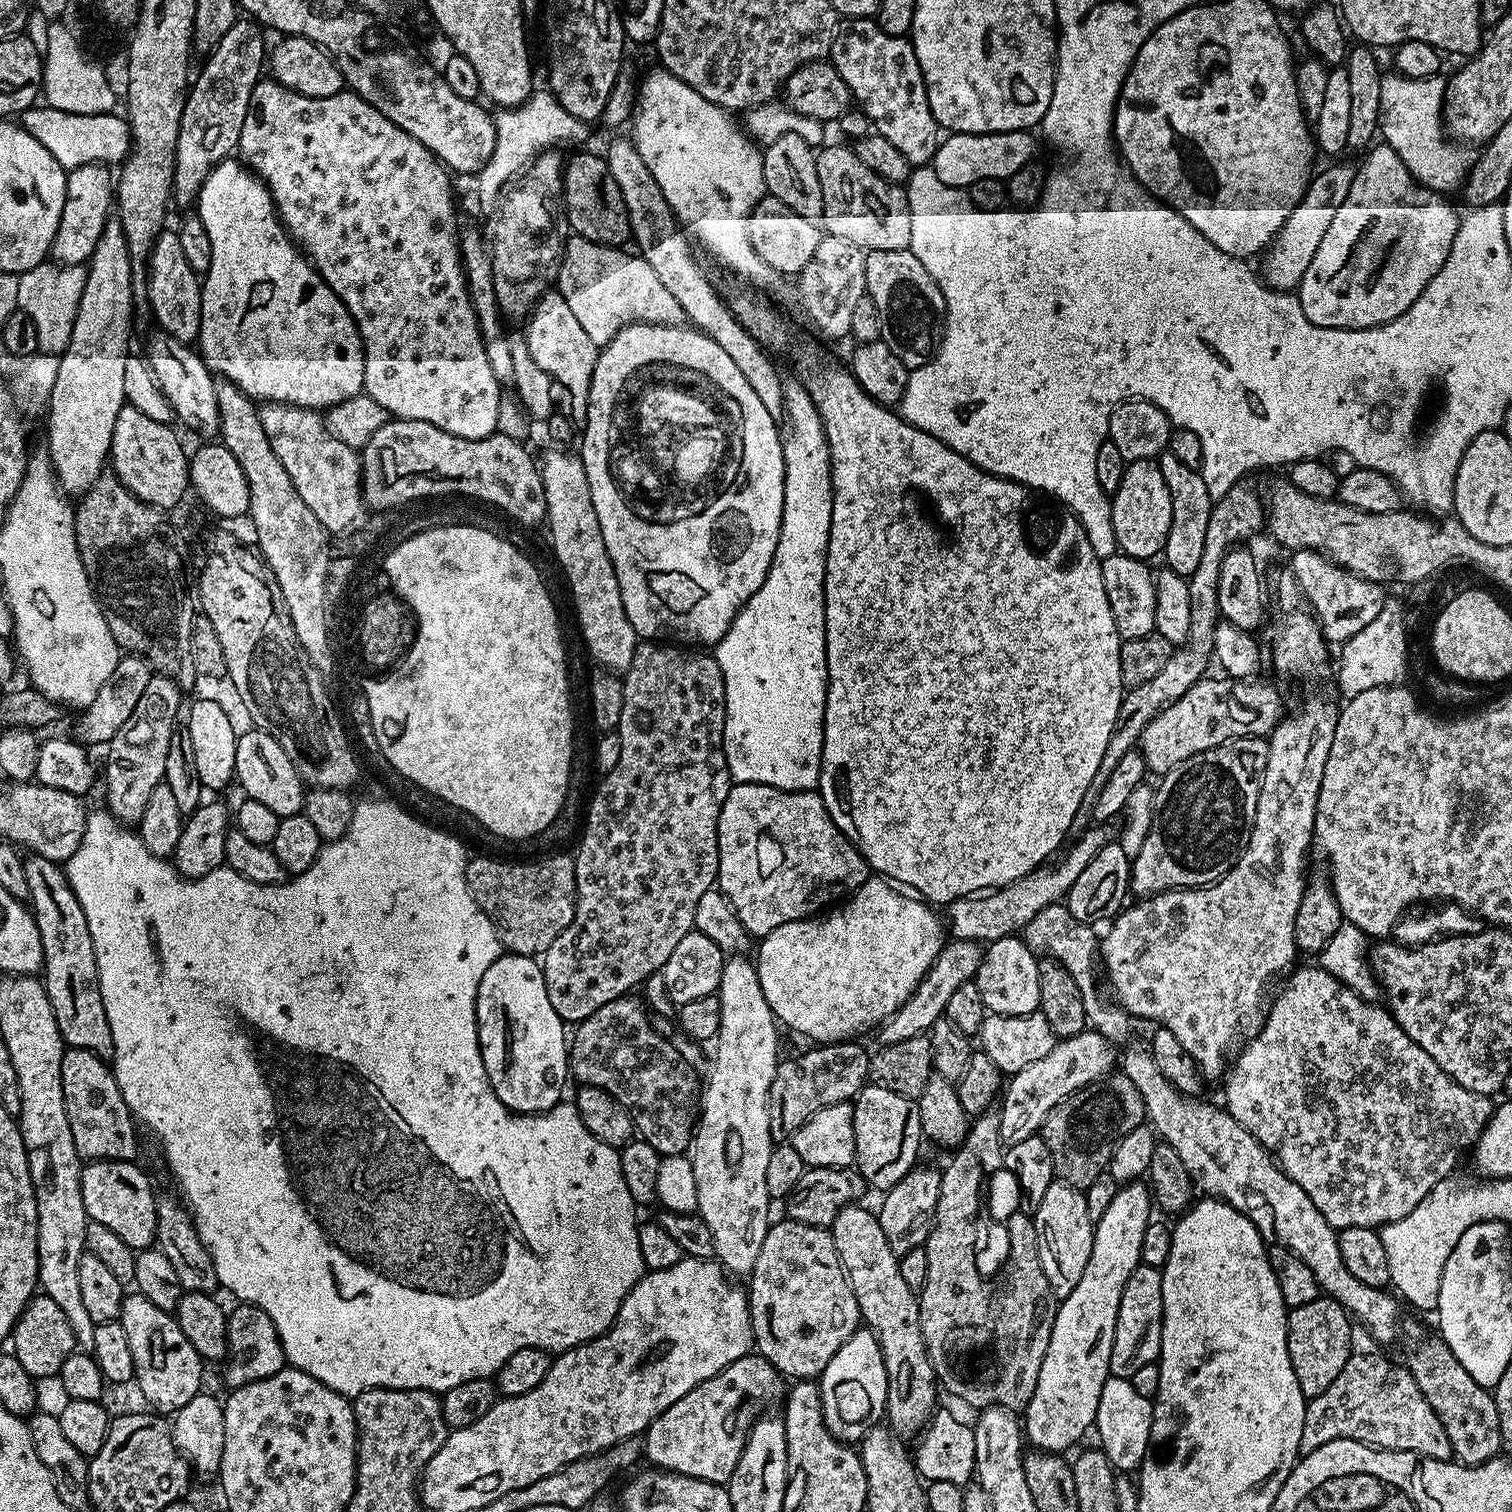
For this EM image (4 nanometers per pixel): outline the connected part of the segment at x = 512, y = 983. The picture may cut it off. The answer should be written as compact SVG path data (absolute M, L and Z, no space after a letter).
M501 954L499 958L490 966L490 970L486 970L486 974L482 974L482 982L478 982L478 994L476 995L476 1029L478 1030L478 1042L480 1043L480 1053L482 1054L482 1062L486 1066L486 1074L488 1075L488 1081L490 1086L494 1090L494 1094L498 1097L511 1112L519 1112L521 1114L535 1114L538 1112L549 1112L556 1104L561 1103L562 1097L560 1096L564 1092L564 1083L570 1080L570 1044L566 1039L566 1032L564 1036L564 1028L566 1028L565 1021L561 1020L560 1015L554 1010L554 1006L550 1006L550 998L546 994L546 982L544 981L544 970L541 961L535 956L518 956L515 954Z

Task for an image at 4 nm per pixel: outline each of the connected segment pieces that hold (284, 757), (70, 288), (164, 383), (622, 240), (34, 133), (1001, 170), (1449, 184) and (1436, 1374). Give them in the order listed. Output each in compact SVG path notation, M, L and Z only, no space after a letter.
M259 730L241 731L236 737L236 774L244 787L243 795L254 802L262 802L274 814L281 817L298 815L302 812L306 785L300 779L292 761L292 755L274 737Z
M45 262L29 272L19 273L18 298L19 311L34 318L34 330L38 330L38 349L44 354L59 354L66 350L70 334L74 330L74 318L78 314L78 302L88 277L83 264L57 264Z
M157 331L155 335L148 340L146 359L157 386L170 402L173 417L181 420L190 431L204 436L200 438L215 437L220 430L220 419L214 373L205 366L203 356L195 347L178 342L165 332Z
M580 152L577 156L567 157L564 165L562 207L568 218L569 229L577 236L595 244L609 246L624 246L632 240L626 202L622 202L618 182L614 182L614 174L610 174L610 166L603 155Z
M33 106L19 113L18 123L30 134L30 138L38 138L50 154L54 154L54 162L58 162L66 170L102 164L119 165L128 157L132 142L132 131L123 115L116 116L115 111L102 114L70 114L66 110L58 110L47 106Z
M1028 130L1023 132L983 132L977 136L969 132L954 132L941 139L930 167L934 170L938 182L946 182L946 186L961 190L968 190L972 183L984 178L1007 181L1009 176L1022 170L1022 166L1035 157L1032 156L1036 152L1036 144L1032 141L1032 135L1033 133Z
M1401 74L1381 75L1380 85L1382 86L1382 102L1380 103L1380 126L1383 143L1389 144L1402 158L1406 170L1414 179L1428 188L1433 188L1435 192L1441 194L1452 194L1455 190L1463 189L1464 181L1468 179L1468 171L1472 168L1474 152L1471 147L1459 142L1453 142L1446 135L1444 126L1444 90L1446 80L1443 75L1430 77L1408 77Z
M1420 1324L1407 1328L1408 1325L1398 1336L1399 1343L1404 1343L1403 1363L1414 1382L1418 1382L1418 1390L1422 1390L1426 1402L1430 1402L1434 1414L1438 1414L1438 1422L1442 1422L1442 1430L1446 1430L1446 1438L1450 1438L1455 1459L1465 1465L1484 1464L1502 1448L1495 1395L1478 1386L1478 1382L1462 1370L1462 1362L1454 1358L1450 1346L1446 1346L1440 1335L1427 1336Z

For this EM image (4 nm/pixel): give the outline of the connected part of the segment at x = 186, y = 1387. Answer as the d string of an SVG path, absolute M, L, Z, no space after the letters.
M128 1294L120 1307L118 1321L126 1332L133 1355L134 1384L150 1403L178 1410L186 1406L190 1398L201 1395L200 1379L204 1376L205 1361L201 1360L198 1350L190 1346L173 1313L158 1310L154 1302L146 1302L142 1295Z

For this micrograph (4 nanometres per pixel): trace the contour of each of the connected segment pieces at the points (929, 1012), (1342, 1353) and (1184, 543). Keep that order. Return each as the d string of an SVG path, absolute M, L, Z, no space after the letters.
M958 939L947 941L932 963L931 970L923 976L922 982L915 988L914 994L895 1011L890 1018L883 1021L876 1034L881 1045L906 1041L907 1038L927 1033L935 1022L944 1015L946 1004L954 991L966 983L971 983L977 974L983 956L983 945L976 940Z
M1319 1295L1314 1302L1306 1302L1306 1306L1298 1306L1288 1313L1288 1349L1290 1362L1294 1366L1294 1378L1298 1378L1298 1386L1306 1398L1322 1394L1334 1378L1346 1366L1349 1356L1354 1351L1352 1345L1353 1321L1348 1311L1326 1295Z
M1161 452L1158 463L1162 478L1166 478L1166 486L1170 490L1172 507L1172 521L1164 543L1162 560L1173 572L1187 578L1194 574L1194 570L1198 570L1198 562L1202 562L1202 546L1206 543L1206 526L1210 526L1214 501L1210 498L1210 490L1206 490L1206 482L1202 482L1199 471L1190 466L1182 466L1182 462L1178 462L1172 452Z

